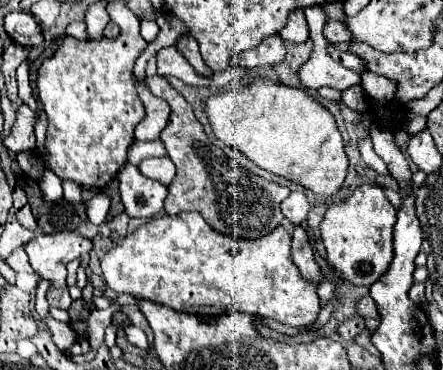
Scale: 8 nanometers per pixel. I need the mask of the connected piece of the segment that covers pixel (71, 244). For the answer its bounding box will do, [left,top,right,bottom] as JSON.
[26,231,92,309]

